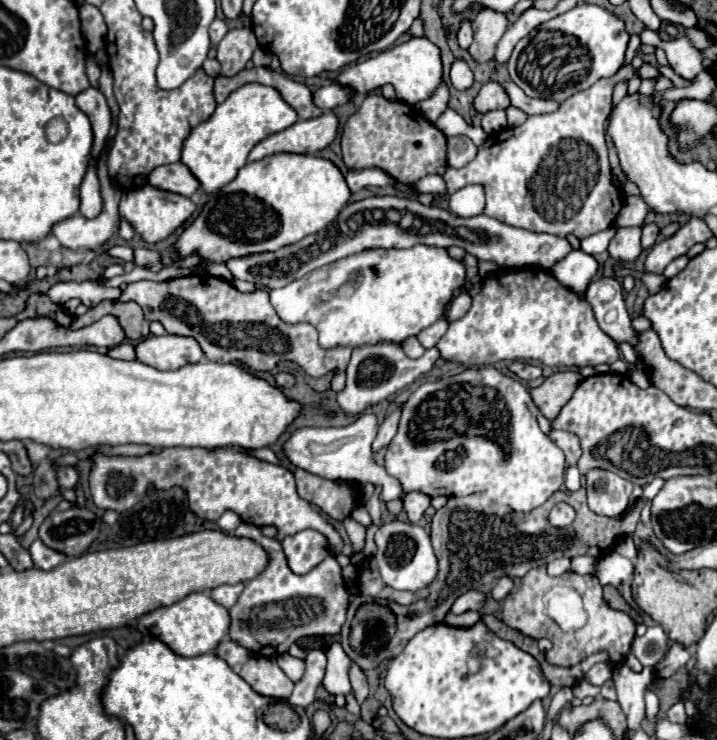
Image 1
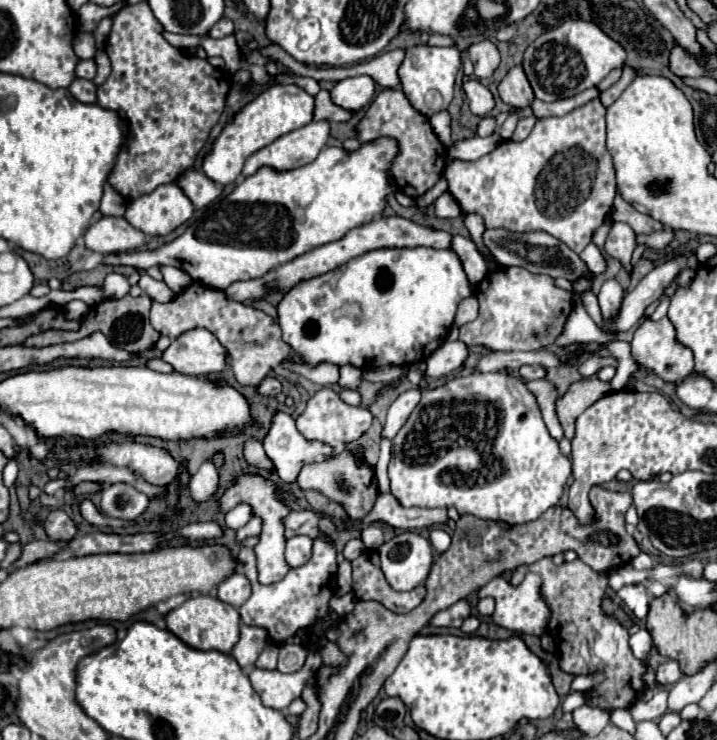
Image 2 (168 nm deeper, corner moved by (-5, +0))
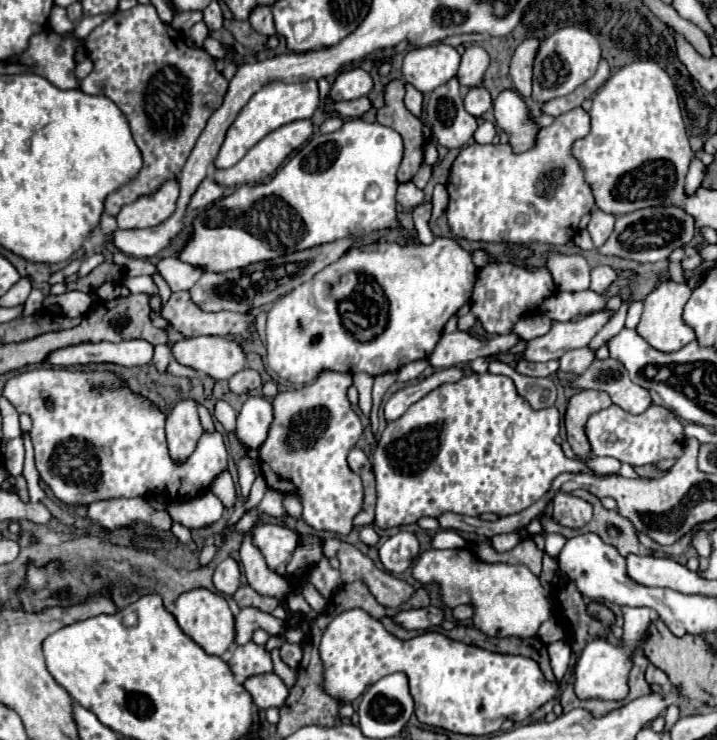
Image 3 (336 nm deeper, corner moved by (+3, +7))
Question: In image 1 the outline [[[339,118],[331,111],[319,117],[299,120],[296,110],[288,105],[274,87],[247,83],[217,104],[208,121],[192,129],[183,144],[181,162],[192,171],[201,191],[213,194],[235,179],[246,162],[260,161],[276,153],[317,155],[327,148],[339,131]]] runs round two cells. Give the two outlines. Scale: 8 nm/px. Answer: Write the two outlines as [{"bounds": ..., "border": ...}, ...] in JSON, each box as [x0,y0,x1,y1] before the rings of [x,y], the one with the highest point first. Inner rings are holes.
[{"bounds":[181,83,297,194],"border":[[[247,83],[230,93],[222,104],[217,104],[208,121],[192,129],[184,141],[181,162],[198,179],[201,191],[213,194],[235,179],[257,143],[297,121],[296,110],[284,101],[277,89],[260,83]]]},{"bounds":[247,110,338,162],"border":[[[331,110],[313,119],[299,120],[284,131],[273,133],[257,143],[248,154],[247,162],[260,161],[276,153],[317,155],[337,136],[338,119]]]}]

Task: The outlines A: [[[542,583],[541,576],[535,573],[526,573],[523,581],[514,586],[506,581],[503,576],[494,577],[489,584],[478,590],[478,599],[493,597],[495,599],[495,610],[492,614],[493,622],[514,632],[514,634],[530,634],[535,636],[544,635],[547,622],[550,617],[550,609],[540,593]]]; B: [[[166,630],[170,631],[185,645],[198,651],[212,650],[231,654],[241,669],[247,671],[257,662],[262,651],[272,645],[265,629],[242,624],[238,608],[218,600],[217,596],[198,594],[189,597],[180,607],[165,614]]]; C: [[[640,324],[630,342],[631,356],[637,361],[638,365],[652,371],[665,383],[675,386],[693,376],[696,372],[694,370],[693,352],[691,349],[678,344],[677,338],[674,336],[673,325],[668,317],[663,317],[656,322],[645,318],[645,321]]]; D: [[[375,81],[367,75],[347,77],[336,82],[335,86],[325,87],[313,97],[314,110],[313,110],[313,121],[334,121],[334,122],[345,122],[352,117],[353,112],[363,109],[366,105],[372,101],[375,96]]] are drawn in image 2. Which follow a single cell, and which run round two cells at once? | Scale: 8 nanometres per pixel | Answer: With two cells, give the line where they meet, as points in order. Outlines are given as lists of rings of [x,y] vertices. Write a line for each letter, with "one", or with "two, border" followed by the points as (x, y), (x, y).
A: one
B: two, border (241, 623), (239, 625), (238, 639), (230, 653)
C: one
D: two, border (329, 88), (330, 100), (334, 104), (352, 112)

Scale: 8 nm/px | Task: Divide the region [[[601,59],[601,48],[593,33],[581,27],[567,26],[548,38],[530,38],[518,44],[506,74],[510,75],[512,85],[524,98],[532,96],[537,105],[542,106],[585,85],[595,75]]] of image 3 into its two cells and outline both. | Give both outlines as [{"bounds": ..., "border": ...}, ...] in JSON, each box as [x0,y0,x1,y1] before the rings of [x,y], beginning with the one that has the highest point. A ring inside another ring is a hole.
[{"bounds":[532,26,602,105],"border":[[[567,26],[542,39],[534,61],[532,78],[532,99],[537,105],[552,101],[554,98],[568,96],[577,87],[585,85],[595,75],[602,59],[601,48],[593,33],[581,27]]]},{"bounds":[506,38,541,98],"border":[[[530,38],[516,46],[506,74],[510,75],[512,85],[524,98],[532,96],[532,78],[534,61],[537,57],[541,40]]]}]

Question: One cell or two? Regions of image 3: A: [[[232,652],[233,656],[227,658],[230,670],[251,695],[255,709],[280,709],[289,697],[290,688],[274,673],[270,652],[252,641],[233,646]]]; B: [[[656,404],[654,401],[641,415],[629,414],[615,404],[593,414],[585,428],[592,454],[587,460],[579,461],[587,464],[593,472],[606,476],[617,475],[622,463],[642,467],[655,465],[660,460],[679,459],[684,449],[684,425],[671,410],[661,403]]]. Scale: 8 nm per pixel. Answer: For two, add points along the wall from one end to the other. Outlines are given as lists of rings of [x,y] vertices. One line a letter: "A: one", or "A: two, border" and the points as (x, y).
A: two, border (273, 673), (252, 675), (241, 684)
B: two, border (592, 454), (610, 455), (622, 462)

